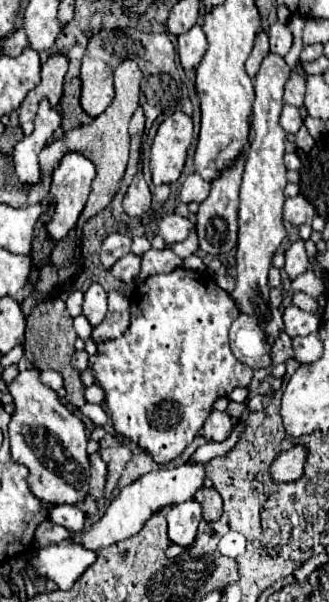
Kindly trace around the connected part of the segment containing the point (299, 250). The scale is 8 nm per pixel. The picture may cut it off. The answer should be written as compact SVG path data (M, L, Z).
M299 239L285 251L285 267L283 269L285 269L287 277L293 281L301 273L305 273L307 267L309 267L309 259L305 253L305 243Z

